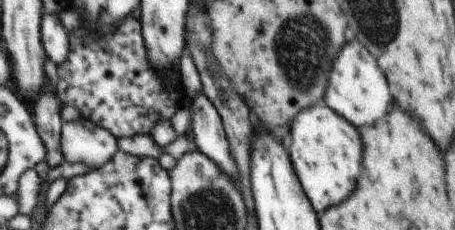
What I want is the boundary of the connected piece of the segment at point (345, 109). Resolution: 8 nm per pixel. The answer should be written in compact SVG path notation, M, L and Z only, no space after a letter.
M358 41L348 43L334 61L334 71L330 75L330 83L322 99L327 107L356 127L376 125L380 119L386 117L388 105L392 103L392 95L388 91L388 83L382 69L378 67L376 59L368 53L368 49L362 47L362 43Z

